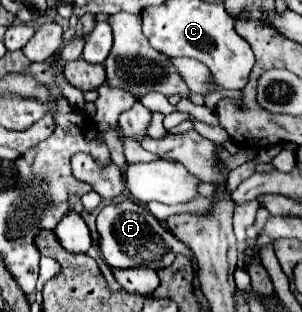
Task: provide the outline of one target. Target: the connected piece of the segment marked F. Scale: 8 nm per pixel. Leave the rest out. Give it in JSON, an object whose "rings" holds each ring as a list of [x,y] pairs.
{"rings":[[[121,201],[111,203],[101,209],[97,215],[97,231],[99,231],[99,249],[113,269],[131,269],[131,267],[147,267],[147,269],[163,269],[173,263],[173,259],[185,251],[185,245],[171,235],[161,221],[157,221],[143,203],[137,201]]]}

